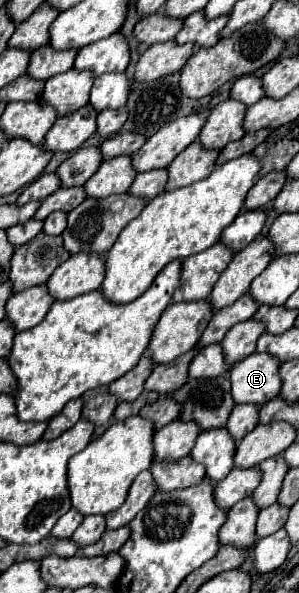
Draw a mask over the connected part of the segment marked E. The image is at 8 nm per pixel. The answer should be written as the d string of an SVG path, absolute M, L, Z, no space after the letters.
M254 353L232 367L232 397L236 403L264 405L282 389L280 361L266 353Z

